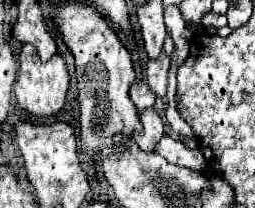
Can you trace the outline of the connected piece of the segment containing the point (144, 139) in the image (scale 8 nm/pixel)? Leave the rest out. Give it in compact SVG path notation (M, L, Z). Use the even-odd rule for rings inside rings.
M147 108L143 112L139 112L139 120L143 130L133 134L133 140L137 142L137 146L143 152L153 152L155 144L161 140L163 136L163 120L161 116L155 112L155 108Z

